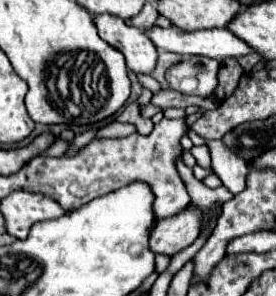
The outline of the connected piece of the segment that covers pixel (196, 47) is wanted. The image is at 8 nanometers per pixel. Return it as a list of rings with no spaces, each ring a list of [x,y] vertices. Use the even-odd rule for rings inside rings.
[[[153,24],[151,28],[147,28],[147,36],[159,50],[177,52],[183,56],[197,54],[197,56],[225,60],[229,56],[241,58],[241,56],[253,52],[253,48],[249,48],[241,38],[233,36],[233,32],[229,32],[227,28],[185,32],[177,26],[159,28]]]

